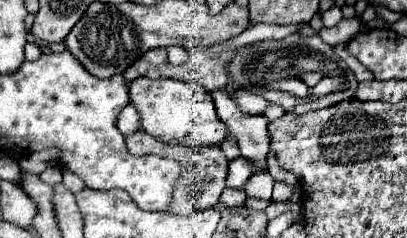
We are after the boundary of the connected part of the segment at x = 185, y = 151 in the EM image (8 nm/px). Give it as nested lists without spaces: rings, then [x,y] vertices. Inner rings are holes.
[[[137,131],[133,135],[127,135],[127,149],[133,155],[159,155],[159,157],[169,157],[169,159],[177,159],[185,165],[185,173],[179,179],[175,193],[173,193],[173,201],[169,211],[171,213],[179,213],[179,215],[187,215],[187,213],[195,213],[199,209],[207,209],[207,207],[215,207],[219,203],[219,195],[225,189],[225,177],[227,177],[227,167],[229,167],[229,159],[223,155],[219,145],[203,145],[197,149],[185,147],[185,145],[167,145],[143,131]]]

